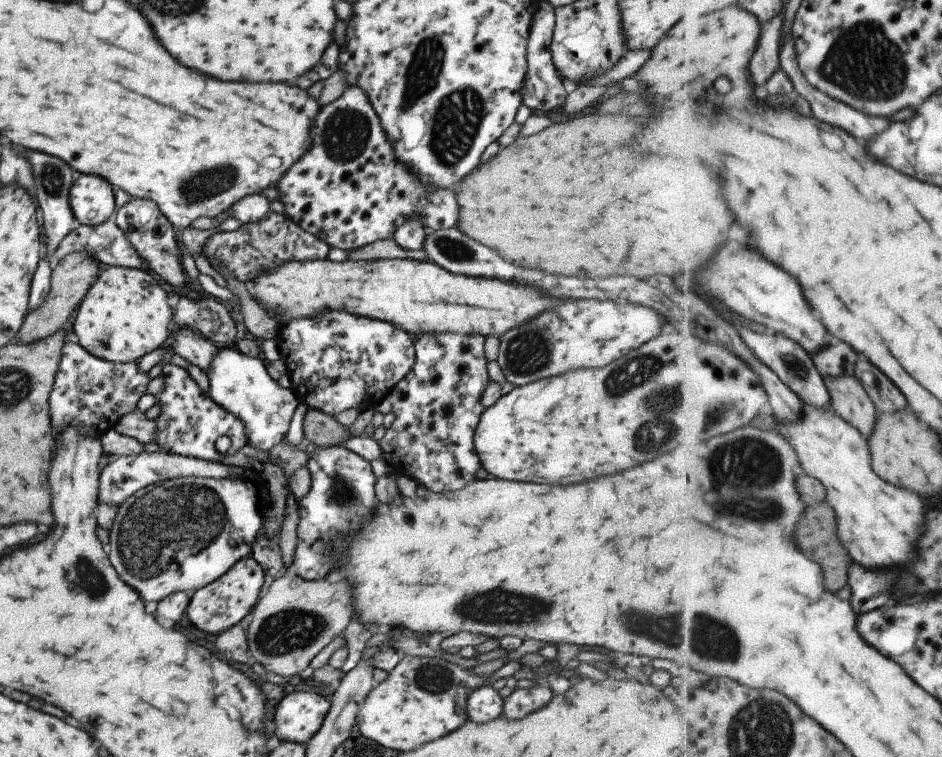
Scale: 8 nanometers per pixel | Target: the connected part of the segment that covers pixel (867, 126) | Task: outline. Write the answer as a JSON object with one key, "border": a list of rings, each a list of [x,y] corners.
{"border":[[[791,30],[787,34],[787,42],[785,42],[780,53],[781,65],[780,68],[783,68],[785,72],[789,74],[791,81],[793,82],[794,88],[796,89],[795,94],[798,94],[804,97],[811,106],[813,106],[813,112],[817,118],[833,124],[833,126],[839,126],[839,128],[845,128],[849,130],[853,136],[857,136],[859,140],[871,140],[875,136],[879,136],[887,130],[887,128],[892,124],[891,118],[889,117],[871,117],[855,108],[852,108],[850,105],[843,103],[842,101],[836,100],[827,94],[821,92],[817,88],[814,88],[805,78],[804,73],[801,72],[799,68],[799,60],[797,60],[797,52],[795,52],[795,38],[793,38],[793,31]]]}

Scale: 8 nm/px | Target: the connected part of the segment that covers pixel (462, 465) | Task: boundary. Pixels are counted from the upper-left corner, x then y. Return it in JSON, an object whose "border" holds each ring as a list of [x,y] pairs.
{"border":[[[423,333],[413,337],[412,345],[414,363],[411,370],[391,387],[375,408],[381,414],[391,412],[394,416],[377,442],[381,449],[380,456],[397,476],[409,475],[415,482],[423,484],[425,489],[436,493],[456,491],[475,480],[473,474],[480,467],[472,440],[480,414],[484,411],[480,396],[490,380],[486,371],[484,338],[479,335]]]}

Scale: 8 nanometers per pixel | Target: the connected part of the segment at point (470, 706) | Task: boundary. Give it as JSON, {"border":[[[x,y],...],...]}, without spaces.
{"border":[[[477,687],[468,694],[465,710],[469,721],[481,724],[502,714],[502,698],[491,687]]]}

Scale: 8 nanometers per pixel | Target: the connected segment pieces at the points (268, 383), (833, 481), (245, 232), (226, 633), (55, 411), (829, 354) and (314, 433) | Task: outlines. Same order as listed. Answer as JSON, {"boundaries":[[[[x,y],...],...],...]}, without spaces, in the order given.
{"boundaries":[[[[235,346],[218,347],[217,352],[210,360],[210,365],[205,372],[208,380],[206,392],[215,404],[221,405],[227,412],[236,416],[245,425],[248,436],[248,444],[257,450],[271,450],[280,440],[285,439],[285,433],[289,428],[289,421],[298,402],[291,389],[282,388],[277,381],[272,380],[265,371],[266,362],[262,357],[250,357],[240,353]]],[[[803,404],[797,420],[776,418],[778,427],[775,431],[792,444],[801,462],[800,472],[825,485],[828,492],[825,502],[836,512],[837,532],[850,555],[871,570],[915,560],[917,536],[921,534],[925,520],[923,498],[915,491],[885,480],[873,468],[868,438],[849,421],[843,420],[833,408]]],[[[267,211],[261,220],[243,223],[237,230],[212,234],[203,245],[203,250],[209,262],[216,258],[239,282],[249,285],[256,274],[284,262],[325,259],[329,248],[287,216]]],[[[241,624],[233,625],[227,630],[221,631],[218,635],[213,636],[212,640],[217,652],[223,658],[227,658],[229,662],[253,664],[254,660],[248,654],[245,632]]],[[[64,342],[61,347],[58,369],[54,374],[54,383],[48,396],[48,415],[52,426],[53,440],[66,427],[78,427],[83,437],[99,439],[107,429],[113,429],[119,417],[134,410],[136,402],[145,394],[148,383],[147,373],[140,373],[136,363],[110,363],[91,356],[78,343]]],[[[837,342],[823,347],[823,350],[817,350],[813,360],[826,379],[826,376],[855,376],[859,357],[851,346],[847,346],[847,342]]],[[[315,409],[307,410],[302,427],[304,443],[313,443],[316,447],[337,446],[351,437],[348,427],[342,426],[333,416]]]]}

